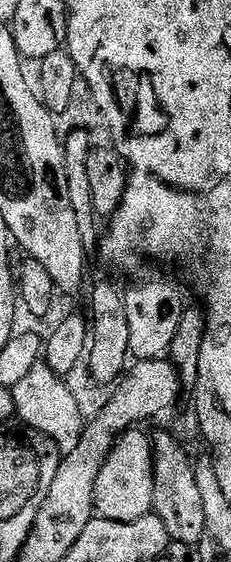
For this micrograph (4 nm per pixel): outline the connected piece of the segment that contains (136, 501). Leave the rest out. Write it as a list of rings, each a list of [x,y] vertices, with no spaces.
[[[140,429],[125,431],[113,445],[106,465],[102,465],[102,473],[98,473],[95,514],[102,519],[128,523],[152,513],[155,473],[151,438],[144,436]]]

